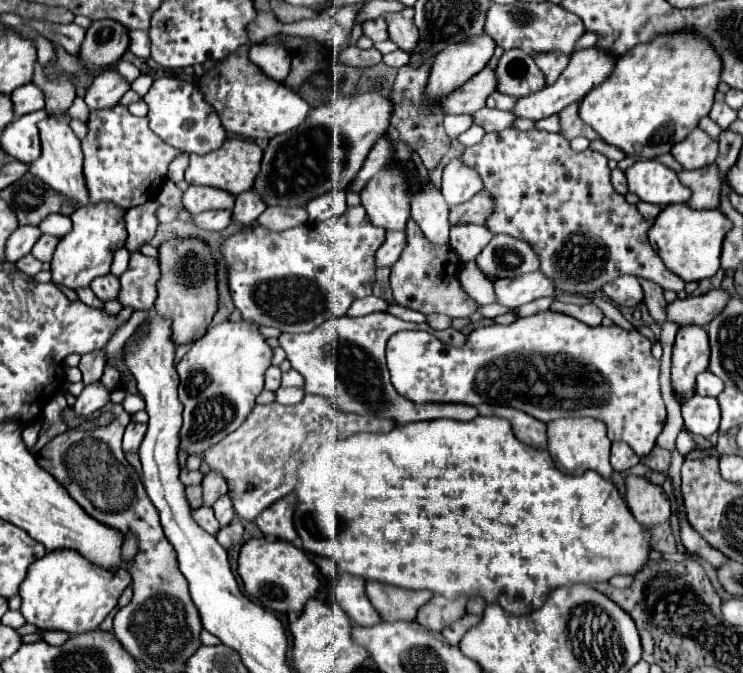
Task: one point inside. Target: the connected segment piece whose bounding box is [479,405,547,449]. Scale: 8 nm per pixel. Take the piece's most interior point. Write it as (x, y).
(528, 429)

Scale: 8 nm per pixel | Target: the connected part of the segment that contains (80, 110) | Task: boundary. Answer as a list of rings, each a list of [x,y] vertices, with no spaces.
[[[77,95],[77,97],[75,97],[75,101],[73,101],[73,105],[69,107],[67,115],[69,115],[71,119],[79,119],[79,121],[87,123],[87,119],[89,119],[89,109],[85,107],[85,101],[83,101],[83,97],[81,97],[81,95]]]

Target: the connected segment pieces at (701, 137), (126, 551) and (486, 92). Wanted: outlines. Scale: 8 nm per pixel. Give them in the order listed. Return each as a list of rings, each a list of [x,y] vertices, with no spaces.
[[[693,129],[683,141],[671,147],[671,155],[685,167],[685,169],[701,169],[717,159],[719,145],[711,139],[705,131]]]
[[[127,535],[123,544],[123,559],[132,562],[138,551],[138,541],[134,535]]]
[[[485,67],[475,77],[471,77],[465,85],[443,97],[441,109],[443,113],[451,113],[451,115],[465,115],[465,113],[479,111],[485,105],[485,99],[495,91],[495,85],[497,81],[493,71]]]

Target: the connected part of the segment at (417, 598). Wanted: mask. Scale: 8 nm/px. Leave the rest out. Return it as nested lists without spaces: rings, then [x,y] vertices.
[[[367,583],[371,605],[381,611],[385,621],[413,621],[417,611],[433,597],[431,591],[409,591],[385,583]]]

